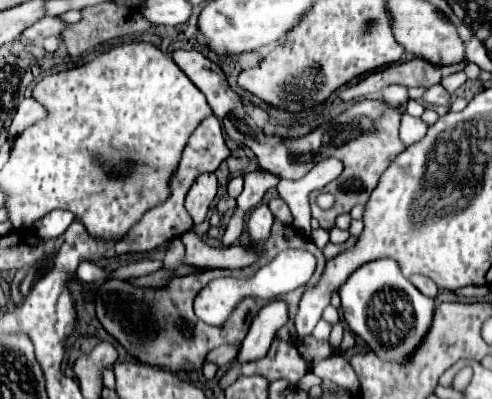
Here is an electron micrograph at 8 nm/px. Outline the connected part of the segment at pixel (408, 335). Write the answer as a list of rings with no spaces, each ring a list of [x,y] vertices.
[[[378,259],[362,265],[348,277],[338,293],[342,299],[344,321],[350,331],[364,339],[366,345],[386,363],[406,365],[430,331],[436,299],[414,289],[414,285],[402,277],[396,261]]]

